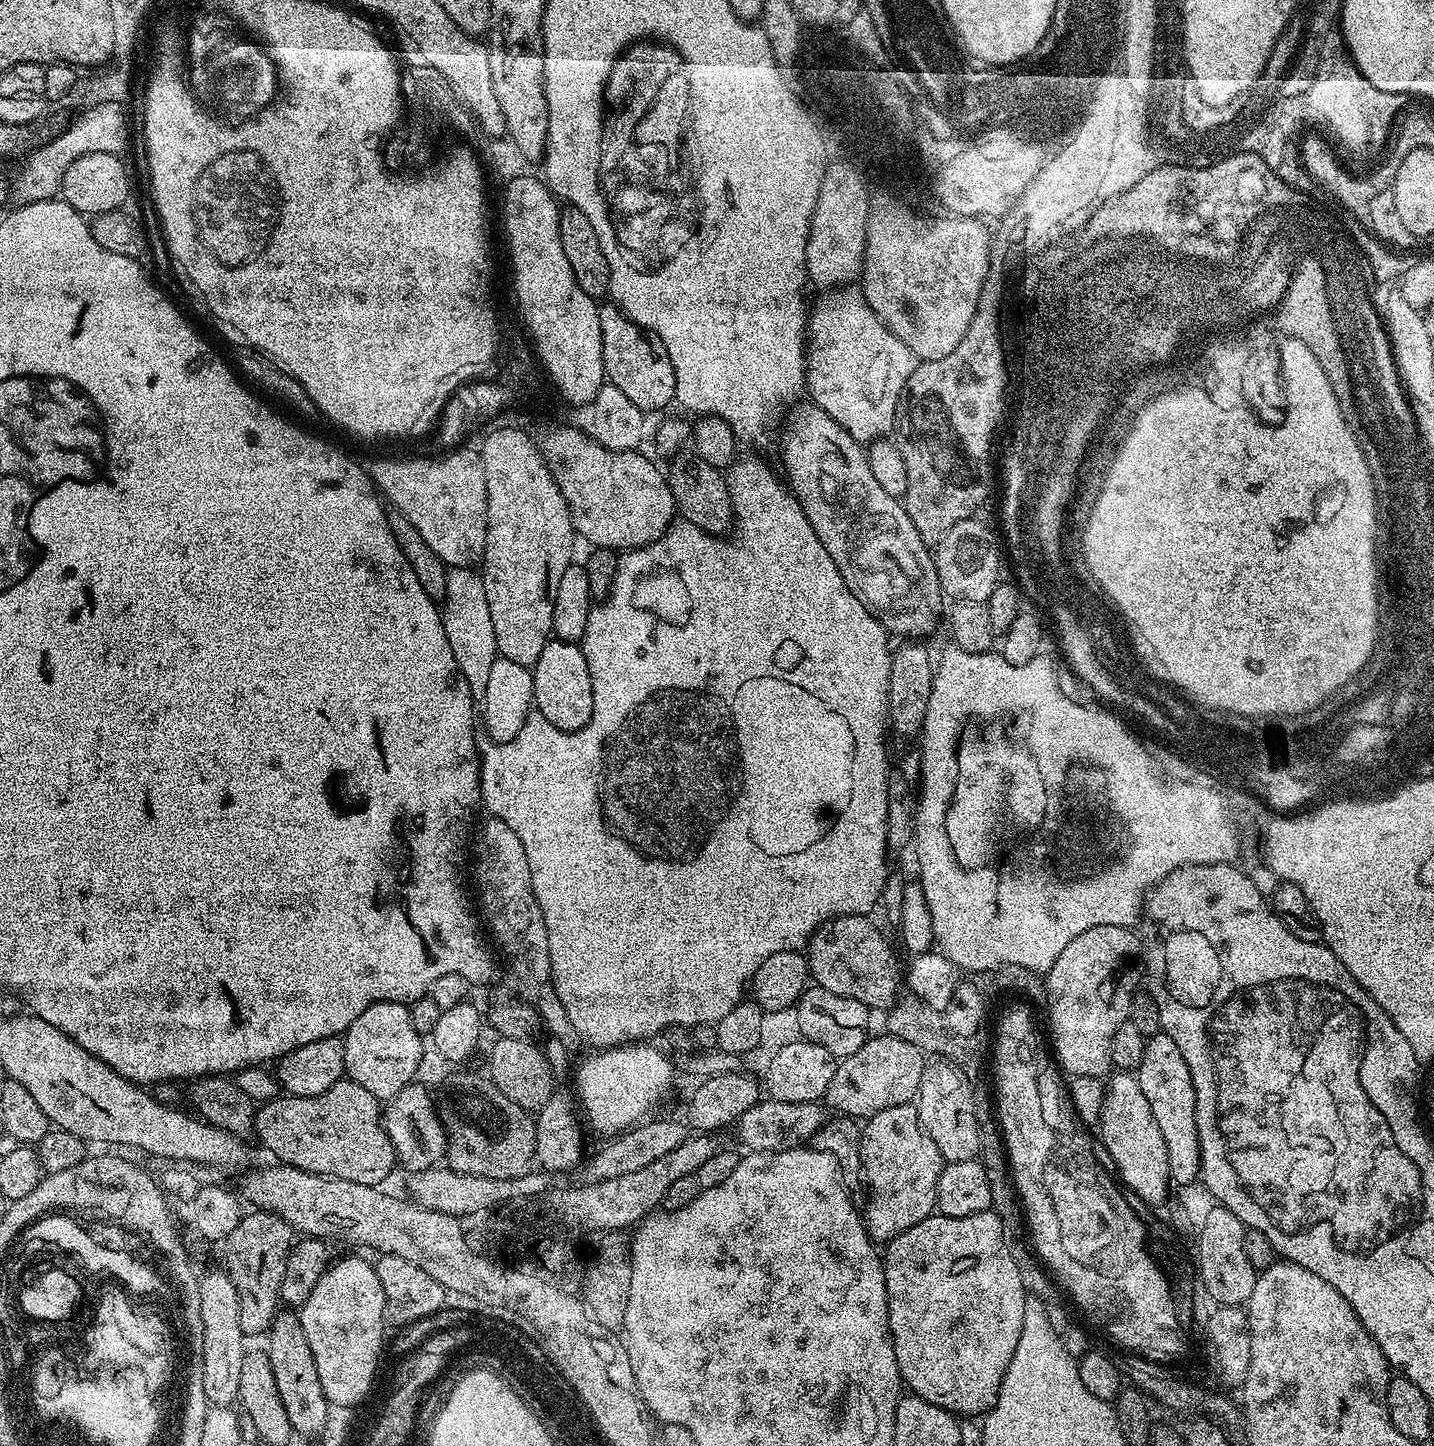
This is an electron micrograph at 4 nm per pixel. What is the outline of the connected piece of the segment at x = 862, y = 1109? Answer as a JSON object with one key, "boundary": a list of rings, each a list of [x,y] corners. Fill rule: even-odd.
{"boundary":[[[873,1035],[854,1054],[843,1057],[830,1078],[824,1100],[833,1113],[853,1118],[867,1118],[890,1106],[902,1106],[915,1101],[916,1091],[922,1082],[926,1063],[924,1052],[916,1044],[906,1042],[899,1035]]]}

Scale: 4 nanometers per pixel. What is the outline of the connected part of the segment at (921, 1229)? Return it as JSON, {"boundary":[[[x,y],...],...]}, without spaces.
{"boundary":[[[989,1210],[978,1214],[966,1214],[966,1218],[933,1214],[922,1222],[910,1226],[910,1230],[898,1234],[893,1240],[887,1241],[885,1248],[888,1249],[883,1249],[882,1252],[888,1295],[888,1329],[892,1335],[892,1345],[900,1367],[901,1381],[911,1395],[926,1398],[926,1402],[934,1402],[934,1406],[942,1406],[960,1418],[979,1417],[987,1413],[988,1409],[996,1403],[1002,1378],[1010,1366],[1010,1358],[1014,1358],[1014,1349],[1018,1347],[1018,1337],[1022,1334],[1022,1314],[1029,1297],[1026,1295],[1026,1287],[1022,1284],[1022,1277],[1018,1272],[1017,1257],[1008,1249],[1004,1239],[1006,1239],[1004,1222],[997,1212]]]}

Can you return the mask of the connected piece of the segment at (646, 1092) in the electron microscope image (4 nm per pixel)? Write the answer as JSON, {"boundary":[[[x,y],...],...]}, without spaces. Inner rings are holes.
{"boundary":[[[629,1042],[617,1048],[601,1048],[591,1054],[593,1056],[586,1057],[580,1065],[575,1065],[574,1096],[583,1123],[601,1132],[604,1138],[615,1138],[640,1124],[648,1116],[647,1112],[663,1098],[672,1080],[672,1064],[652,1042]]]}

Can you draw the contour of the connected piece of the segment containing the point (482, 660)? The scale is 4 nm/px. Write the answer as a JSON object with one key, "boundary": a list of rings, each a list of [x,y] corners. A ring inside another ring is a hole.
{"boundary":[[[453,568],[449,571],[441,620],[446,630],[447,641],[450,642],[450,650],[454,654],[456,668],[460,671],[469,695],[476,700],[483,699],[498,650],[483,577],[475,569]]]}

